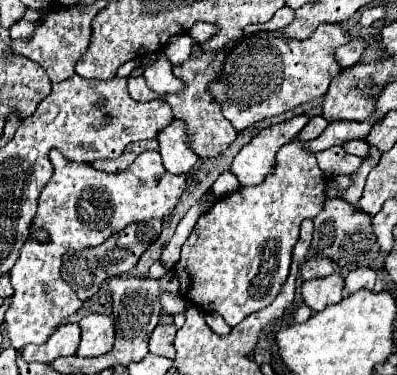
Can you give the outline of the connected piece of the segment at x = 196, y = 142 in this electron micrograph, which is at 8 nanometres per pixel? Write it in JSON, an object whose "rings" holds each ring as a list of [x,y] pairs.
{"rings":[[[247,34],[239,36],[237,40],[229,42],[225,50],[221,52],[201,52],[201,48],[195,48],[191,52],[191,56],[183,62],[183,64],[177,64],[173,66],[173,74],[183,80],[185,88],[181,92],[173,92],[173,94],[157,94],[157,92],[151,92],[151,88],[145,84],[145,78],[143,76],[129,76],[127,80],[127,88],[129,88],[129,96],[137,102],[149,102],[149,100],[163,100],[163,102],[169,102],[171,110],[173,110],[173,118],[181,120],[185,124],[185,130],[187,130],[187,142],[189,142],[189,148],[199,156],[199,158],[215,158],[219,154],[223,154],[229,144],[235,140],[235,128],[231,126],[229,120],[223,118],[221,114],[221,106],[217,104],[217,100],[213,98],[213,94],[209,92],[209,84],[211,82],[217,82],[219,76],[221,76],[221,68],[227,60],[227,52],[233,50],[233,46],[241,44],[241,40],[249,38]]]}

